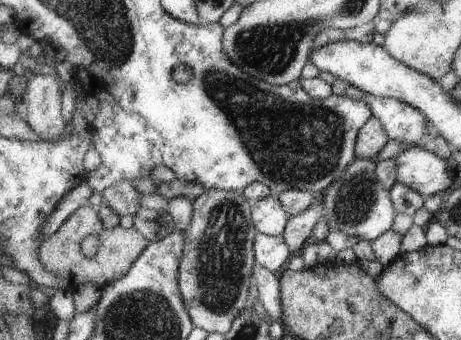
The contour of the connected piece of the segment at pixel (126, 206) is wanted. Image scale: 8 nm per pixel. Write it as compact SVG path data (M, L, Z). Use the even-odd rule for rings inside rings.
M116 181L101 194L103 202L119 217L137 215L141 209L141 195L135 188L134 181Z

